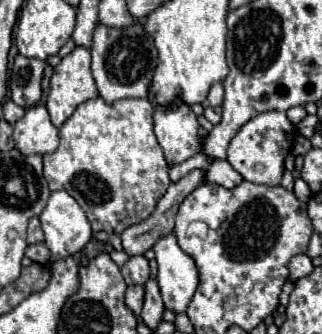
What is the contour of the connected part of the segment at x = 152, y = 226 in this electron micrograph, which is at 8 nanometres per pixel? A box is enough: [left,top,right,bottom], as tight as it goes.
[123,169,203,255]

